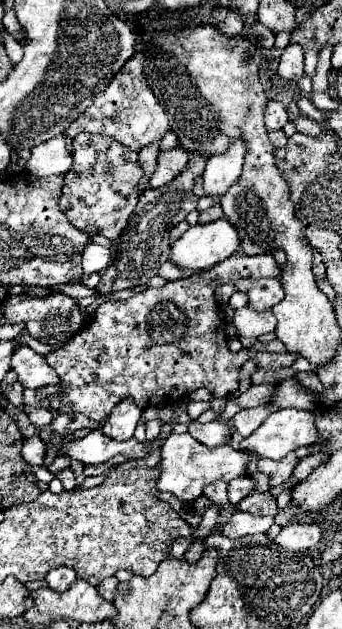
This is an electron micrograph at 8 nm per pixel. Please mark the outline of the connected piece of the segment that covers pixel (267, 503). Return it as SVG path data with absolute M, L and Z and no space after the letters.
M254 492L254 494L246 496L236 508L242 510L242 512L250 512L254 516L266 516L266 514L276 516L276 512L278 512L276 500L274 500L274 496L270 492L262 492L262 494Z

